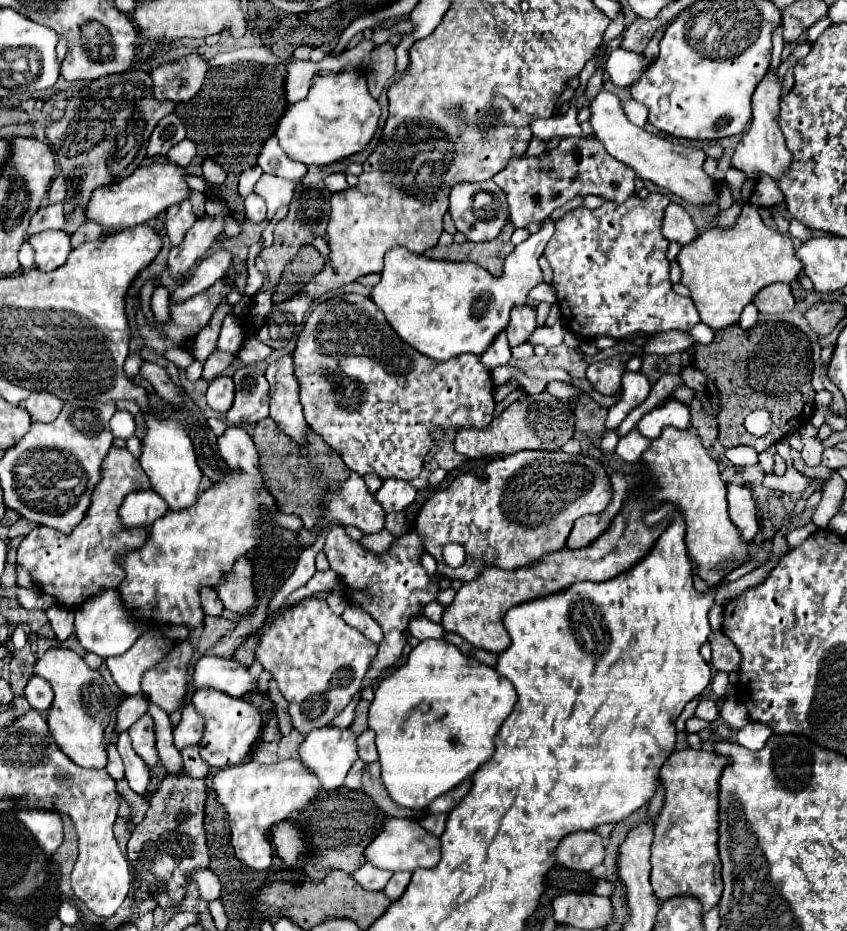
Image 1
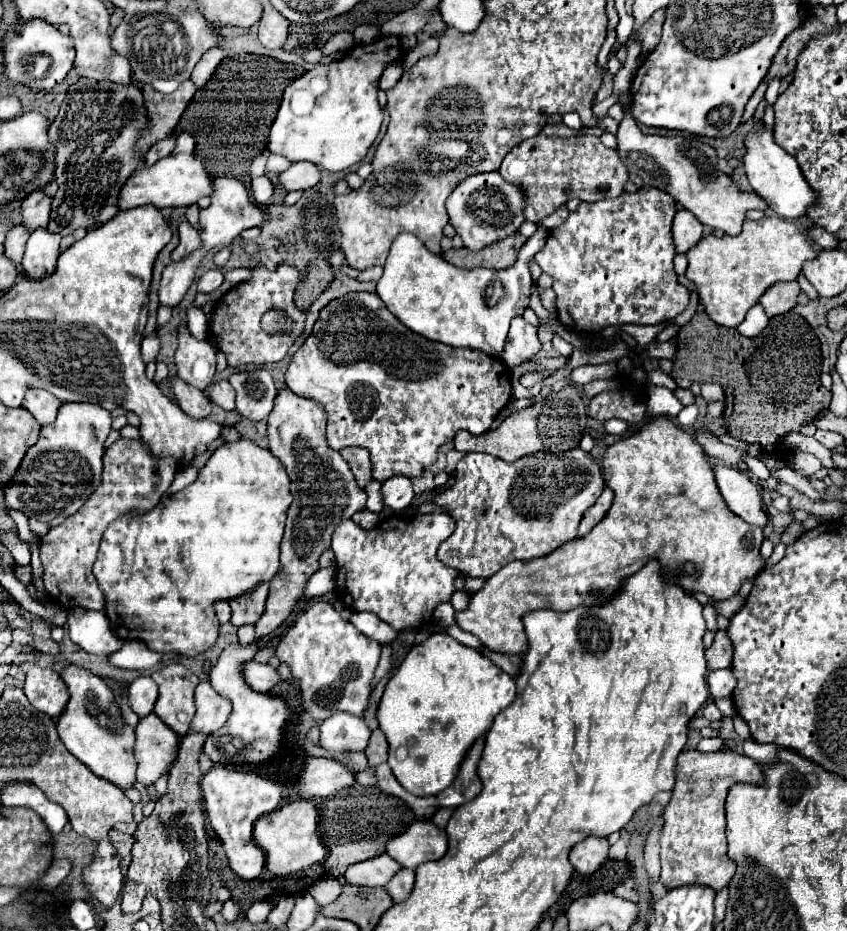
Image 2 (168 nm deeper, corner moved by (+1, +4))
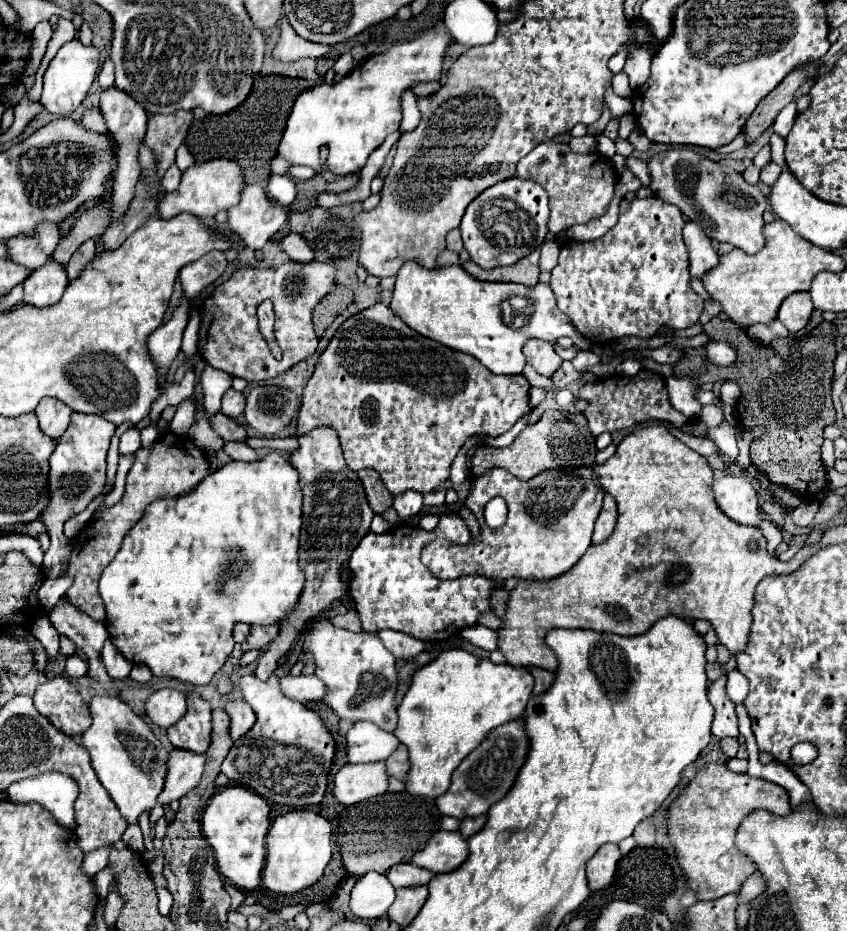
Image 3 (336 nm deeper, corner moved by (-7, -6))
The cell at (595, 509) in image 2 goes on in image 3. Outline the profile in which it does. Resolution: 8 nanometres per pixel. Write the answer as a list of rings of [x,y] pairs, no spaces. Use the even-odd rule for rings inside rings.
[[[605,494],[603,500],[603,510],[595,522],[595,530],[593,530],[593,544],[601,544],[615,528],[615,520],[617,520],[617,504],[615,498],[611,494]]]

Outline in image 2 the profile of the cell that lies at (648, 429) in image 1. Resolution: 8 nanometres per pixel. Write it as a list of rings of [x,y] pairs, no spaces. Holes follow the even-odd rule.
[[[695,404],[685,406],[685,408],[679,412],[677,422],[679,422],[681,426],[695,426],[695,424],[699,422],[699,408],[697,408]]]

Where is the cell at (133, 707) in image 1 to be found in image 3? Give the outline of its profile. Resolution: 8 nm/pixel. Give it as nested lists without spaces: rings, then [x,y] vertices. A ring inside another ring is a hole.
[[[163,688],[153,692],[145,702],[145,716],[157,724],[159,728],[169,728],[175,720],[179,720],[185,714],[185,694]]]

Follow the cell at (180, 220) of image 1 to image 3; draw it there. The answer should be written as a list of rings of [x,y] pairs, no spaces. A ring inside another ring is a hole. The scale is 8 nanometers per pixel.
[[[219,250],[207,252],[199,260],[183,266],[179,272],[179,278],[181,278],[185,296],[187,298],[197,296],[203,288],[215,282],[225,272],[225,268],[227,268],[227,260],[225,260],[225,254]]]

